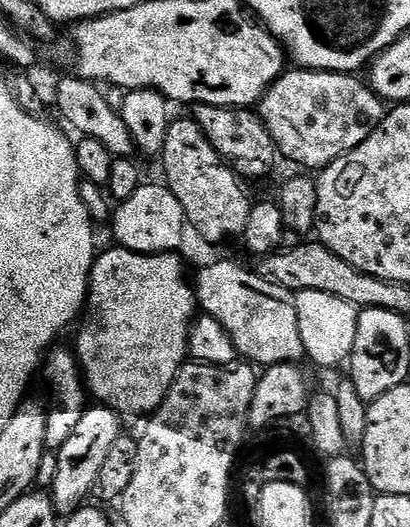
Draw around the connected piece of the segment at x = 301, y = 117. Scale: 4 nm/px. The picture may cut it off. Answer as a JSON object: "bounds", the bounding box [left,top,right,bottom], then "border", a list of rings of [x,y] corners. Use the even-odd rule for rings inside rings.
{"bounds":[258,68,386,172],"border":[[[288,68],[264,93],[258,103],[258,113],[275,140],[277,151],[283,157],[285,154],[290,161],[297,162],[300,168],[316,172],[329,166],[346,152],[358,148],[358,144],[362,144],[362,140],[366,140],[366,136],[370,136],[370,132],[378,128],[378,124],[384,119],[386,106],[371,85],[366,84],[365,79],[363,82],[355,73],[335,74],[333,70]]]}

